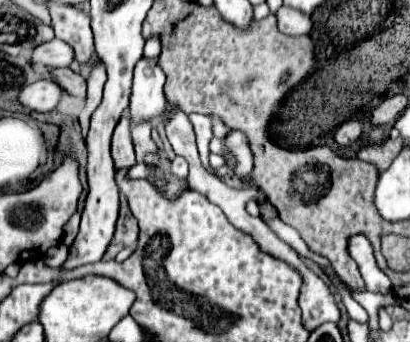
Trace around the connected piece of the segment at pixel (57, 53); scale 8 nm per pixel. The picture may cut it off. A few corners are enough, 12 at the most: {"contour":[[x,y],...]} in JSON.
{"contour":[[53,38],[31,52],[35,68],[61,68],[73,62],[65,42]]}

